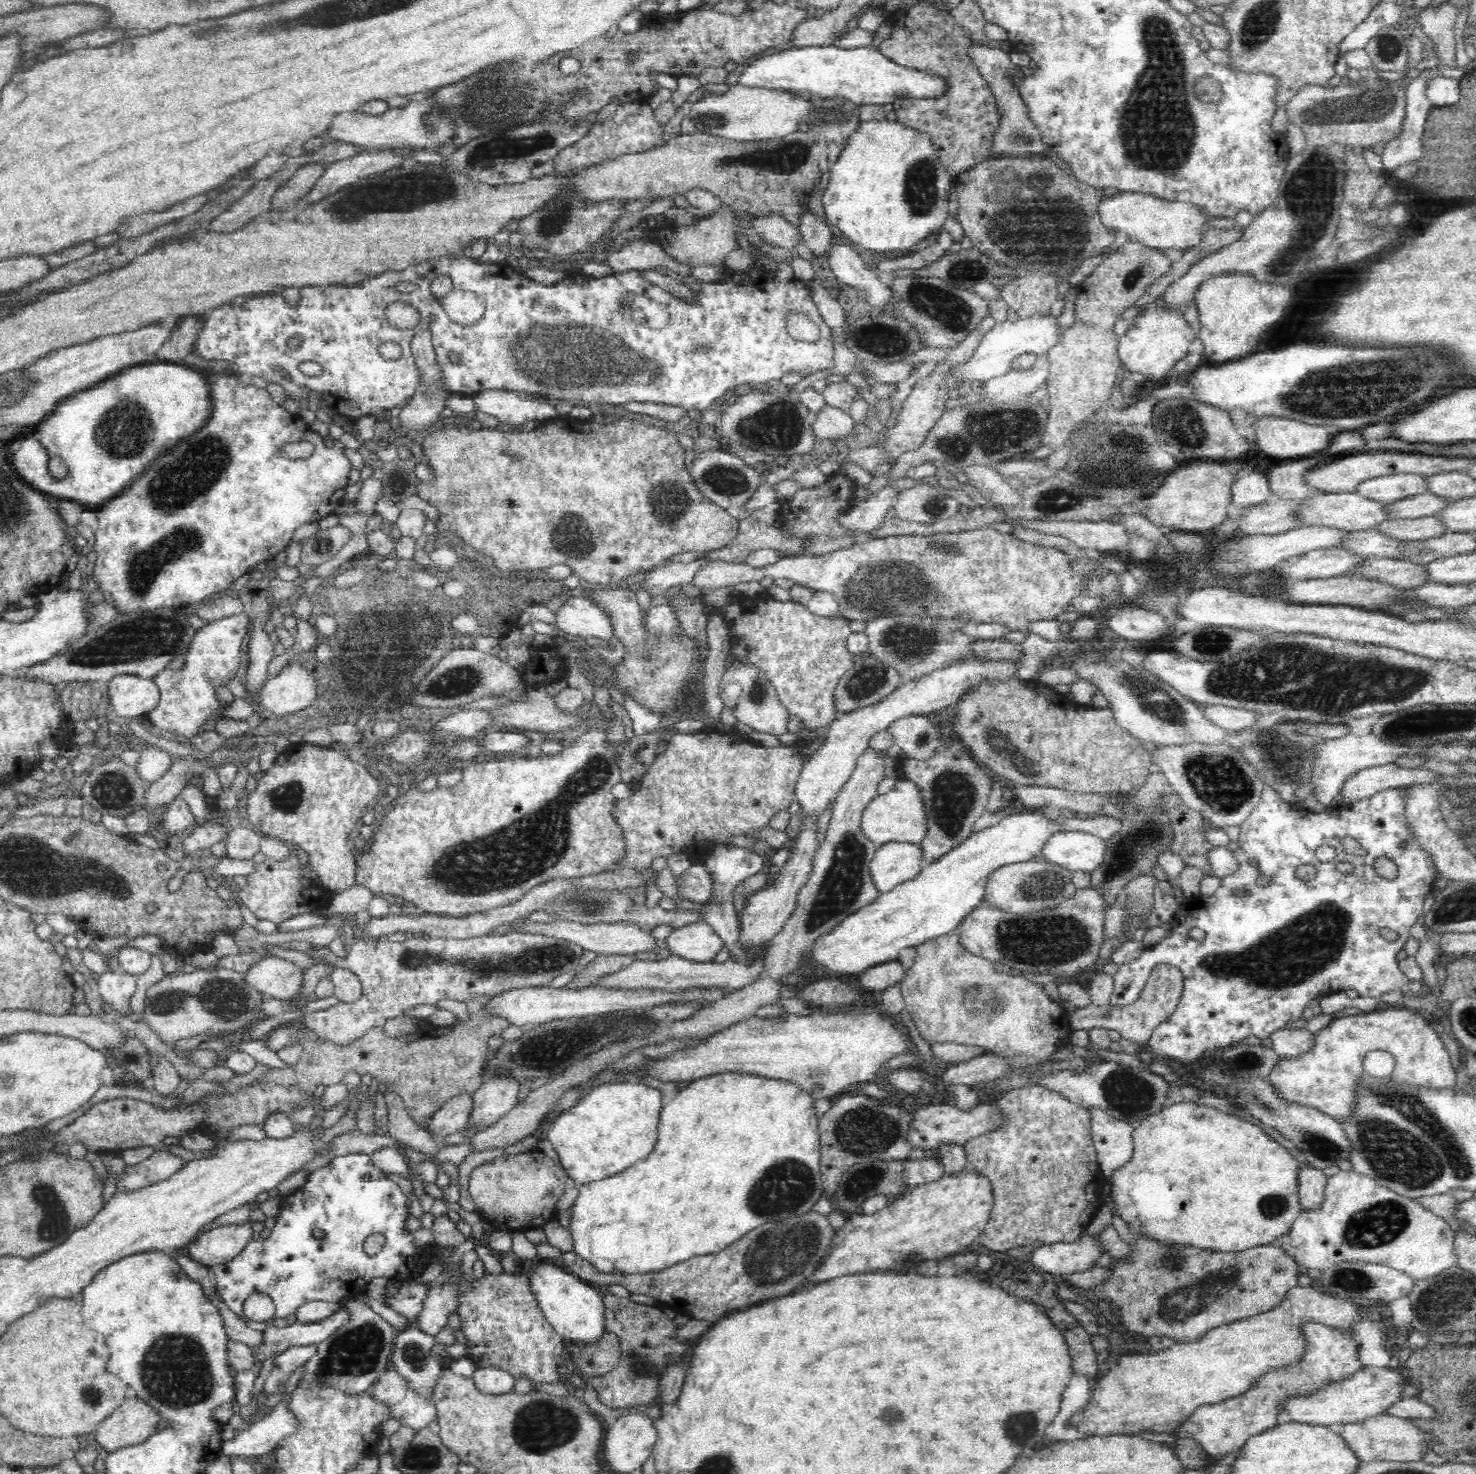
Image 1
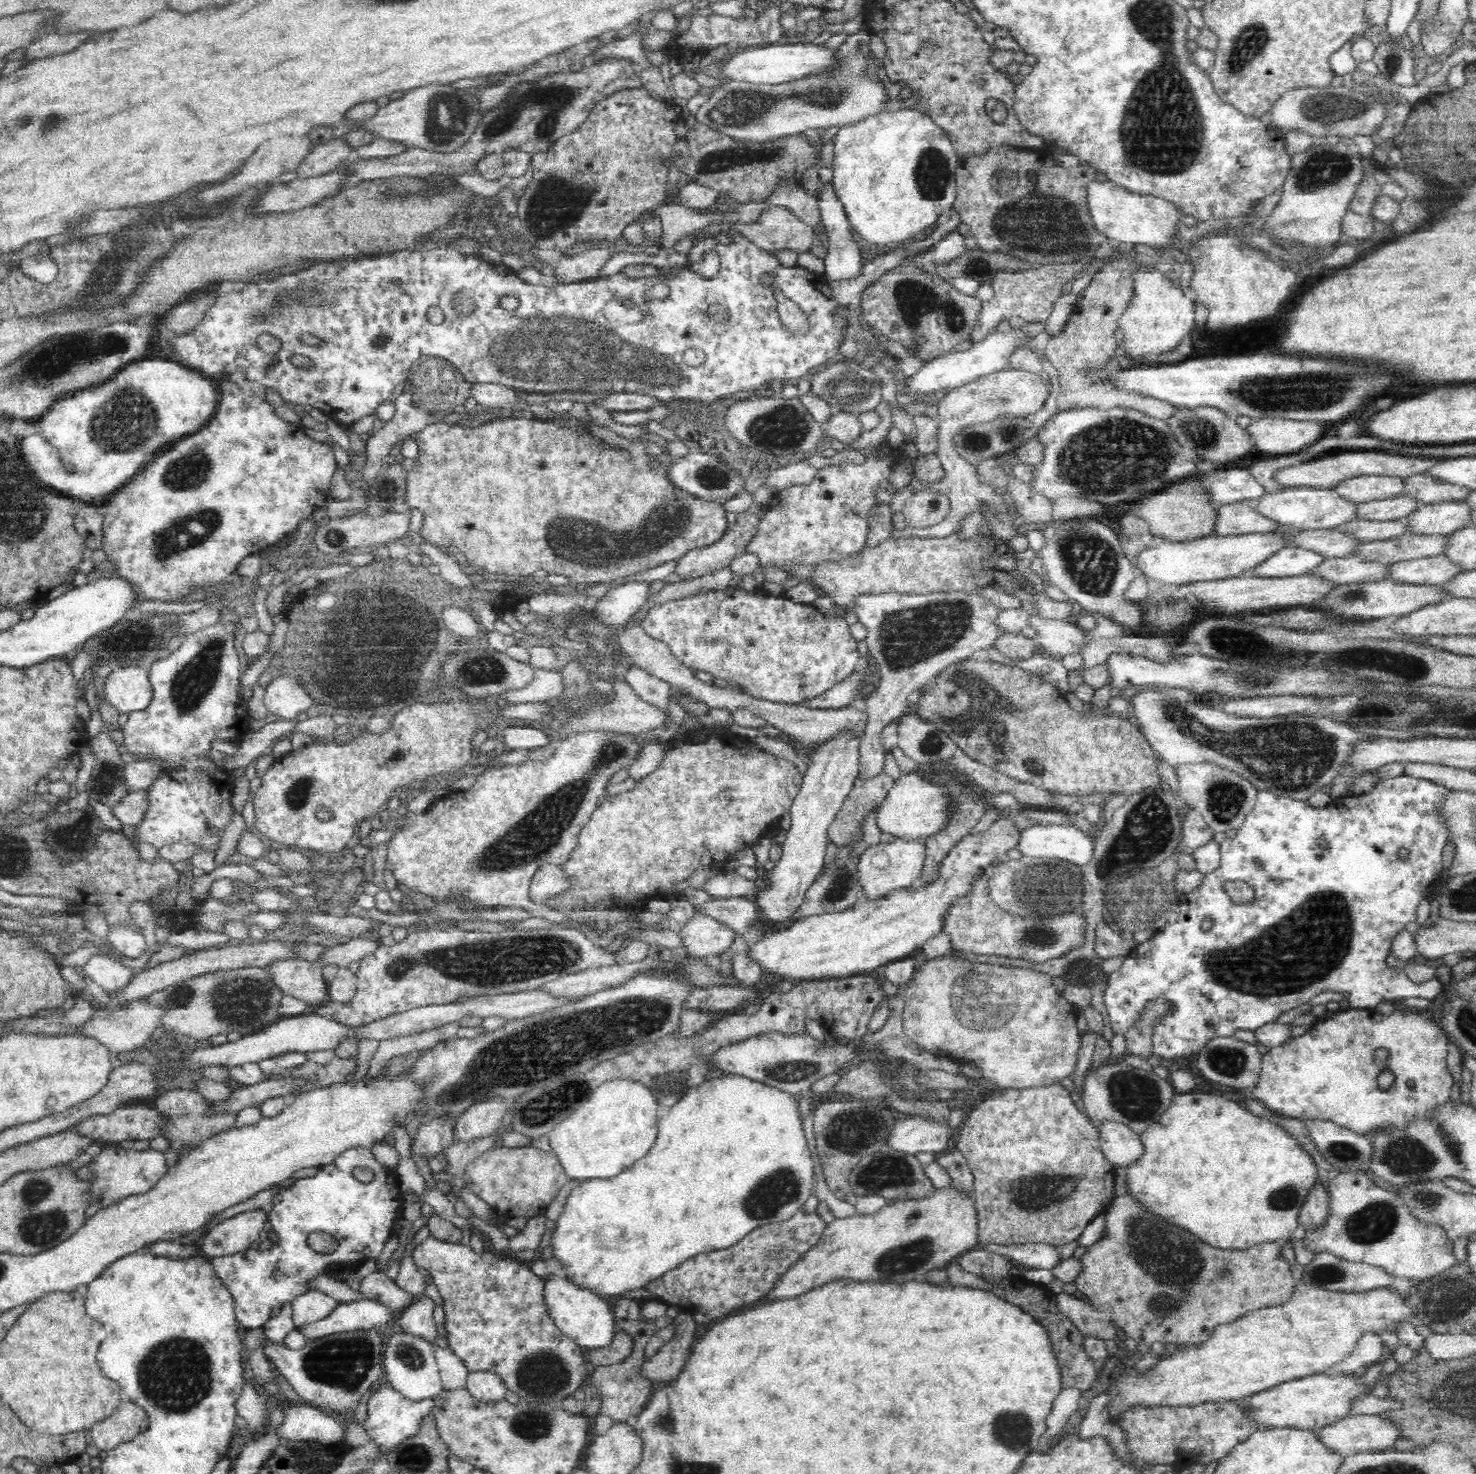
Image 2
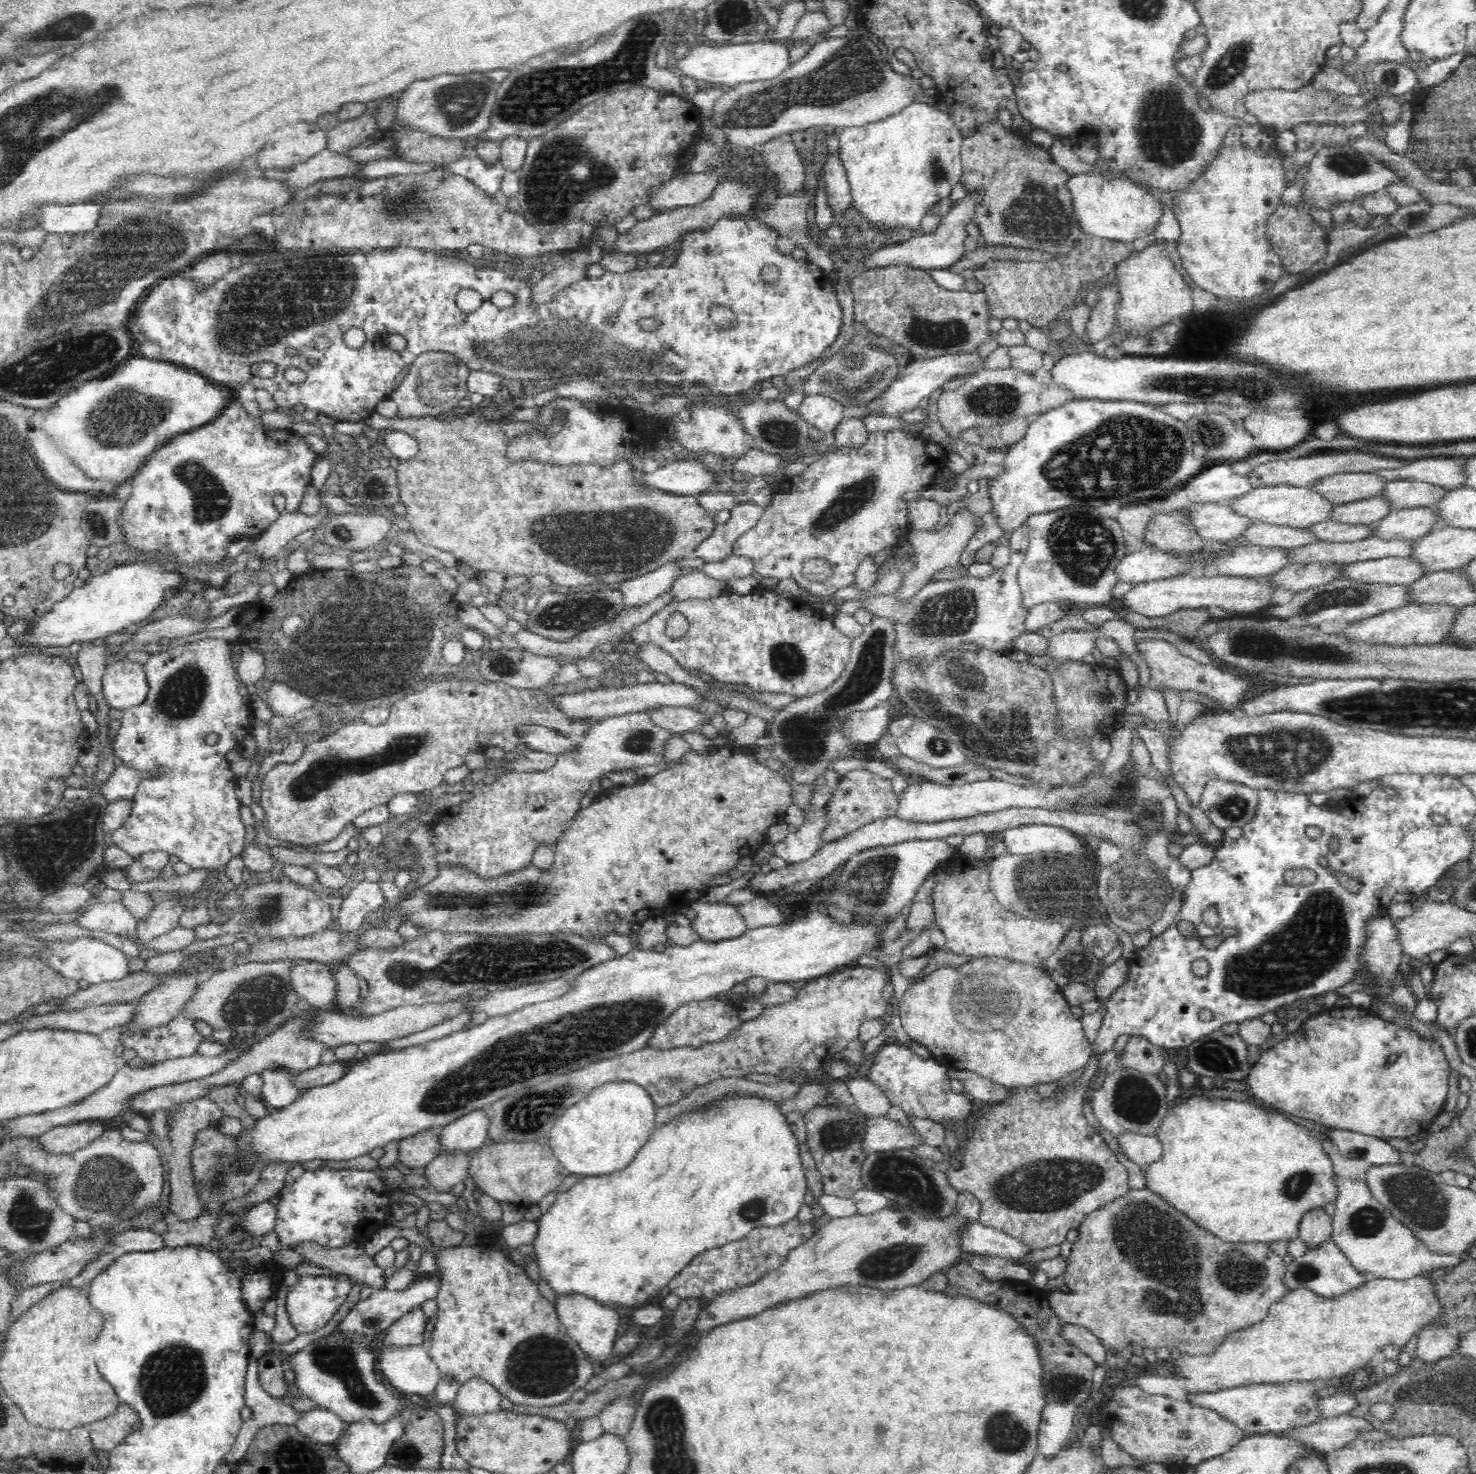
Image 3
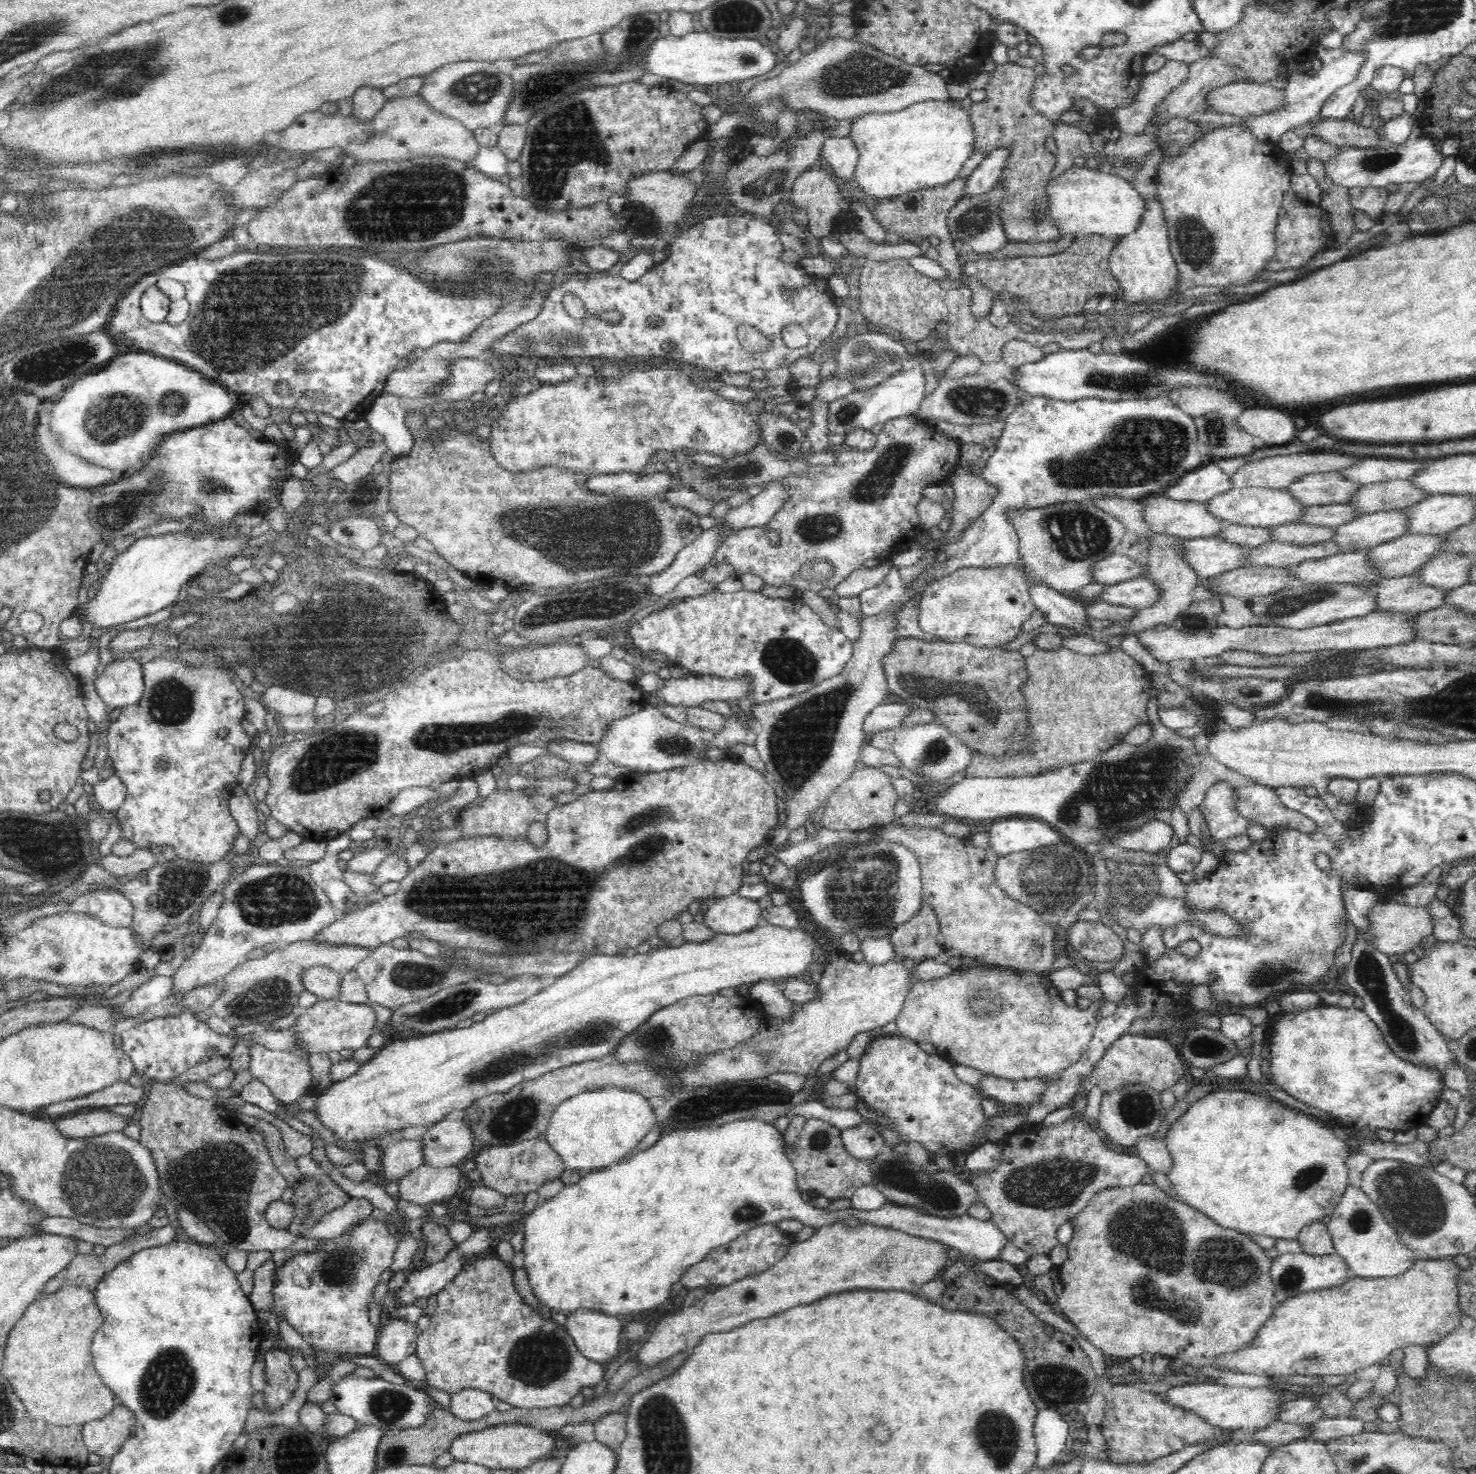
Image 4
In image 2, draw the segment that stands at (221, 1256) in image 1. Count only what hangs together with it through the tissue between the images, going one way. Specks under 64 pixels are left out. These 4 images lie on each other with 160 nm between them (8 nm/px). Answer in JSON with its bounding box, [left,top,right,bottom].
[200,1209,266,1260]

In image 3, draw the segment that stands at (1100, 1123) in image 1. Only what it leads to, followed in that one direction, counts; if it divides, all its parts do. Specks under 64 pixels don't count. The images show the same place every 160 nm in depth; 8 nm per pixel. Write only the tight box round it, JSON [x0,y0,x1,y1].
[1117,1132,1163,1166]

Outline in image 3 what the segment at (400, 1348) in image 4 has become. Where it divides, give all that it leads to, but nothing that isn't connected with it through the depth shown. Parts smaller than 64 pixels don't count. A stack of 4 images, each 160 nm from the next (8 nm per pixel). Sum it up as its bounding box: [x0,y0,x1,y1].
[384,1306,428,1347]

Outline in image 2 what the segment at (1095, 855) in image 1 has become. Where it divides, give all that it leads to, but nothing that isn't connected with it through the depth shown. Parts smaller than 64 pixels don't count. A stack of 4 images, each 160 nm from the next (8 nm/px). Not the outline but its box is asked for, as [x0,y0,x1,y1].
[1018,825,1095,866]

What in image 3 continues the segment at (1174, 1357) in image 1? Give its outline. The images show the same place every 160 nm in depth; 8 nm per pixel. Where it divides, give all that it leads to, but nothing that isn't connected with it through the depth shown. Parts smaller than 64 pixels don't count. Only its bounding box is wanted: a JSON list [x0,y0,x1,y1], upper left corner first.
[1172,1275,1442,1394]

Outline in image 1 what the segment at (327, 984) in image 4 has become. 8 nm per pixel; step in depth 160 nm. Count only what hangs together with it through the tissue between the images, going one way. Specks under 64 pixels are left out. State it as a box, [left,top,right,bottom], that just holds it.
[242,957,303,1001]

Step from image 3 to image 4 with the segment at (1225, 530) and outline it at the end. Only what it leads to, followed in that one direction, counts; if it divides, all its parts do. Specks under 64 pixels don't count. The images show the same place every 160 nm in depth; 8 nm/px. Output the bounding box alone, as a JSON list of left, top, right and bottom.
[1143,496,1229,539]

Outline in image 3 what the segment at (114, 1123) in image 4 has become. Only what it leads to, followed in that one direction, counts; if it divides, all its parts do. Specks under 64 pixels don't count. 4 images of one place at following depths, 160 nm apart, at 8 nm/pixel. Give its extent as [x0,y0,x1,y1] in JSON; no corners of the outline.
[36,1118,109,1155]

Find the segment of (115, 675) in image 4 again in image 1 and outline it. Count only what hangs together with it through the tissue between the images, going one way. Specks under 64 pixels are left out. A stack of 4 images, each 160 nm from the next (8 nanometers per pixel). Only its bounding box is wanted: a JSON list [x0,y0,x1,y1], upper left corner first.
[107,675,161,717]

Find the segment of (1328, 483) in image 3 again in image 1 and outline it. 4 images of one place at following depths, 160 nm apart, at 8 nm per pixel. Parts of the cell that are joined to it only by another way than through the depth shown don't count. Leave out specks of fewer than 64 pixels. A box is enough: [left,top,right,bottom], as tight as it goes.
[1357,472,1428,505]

